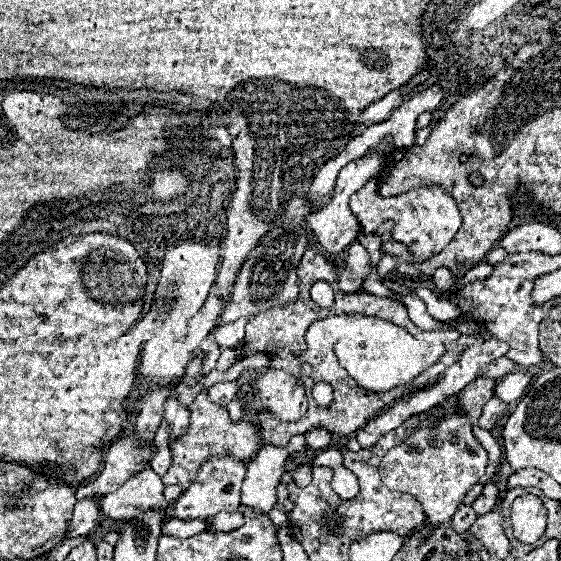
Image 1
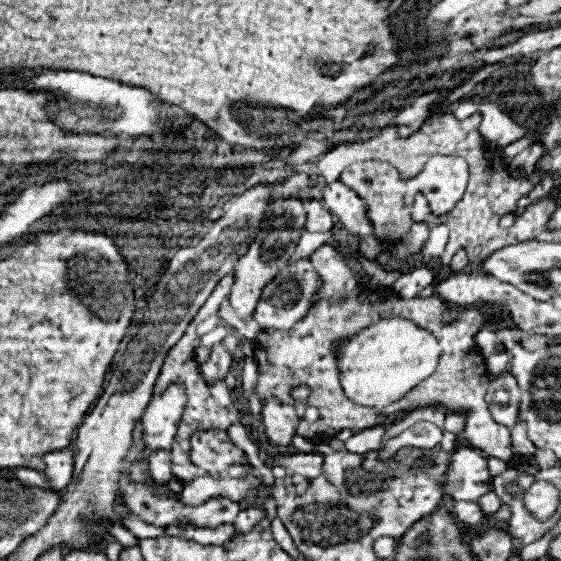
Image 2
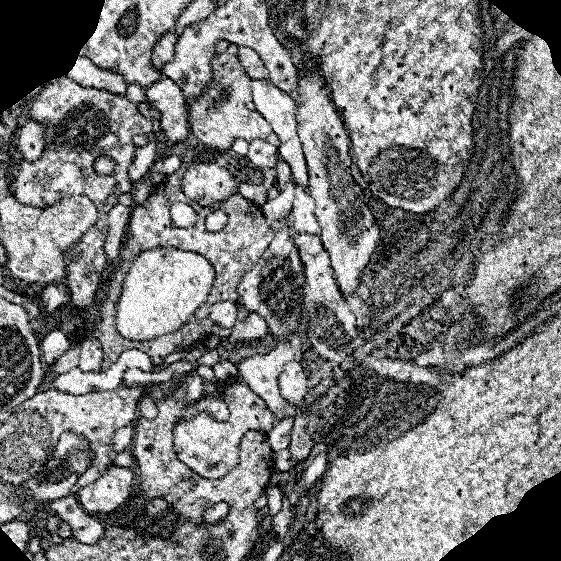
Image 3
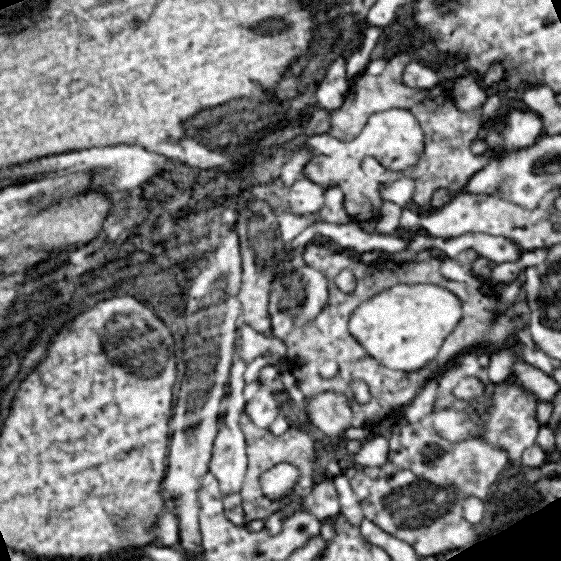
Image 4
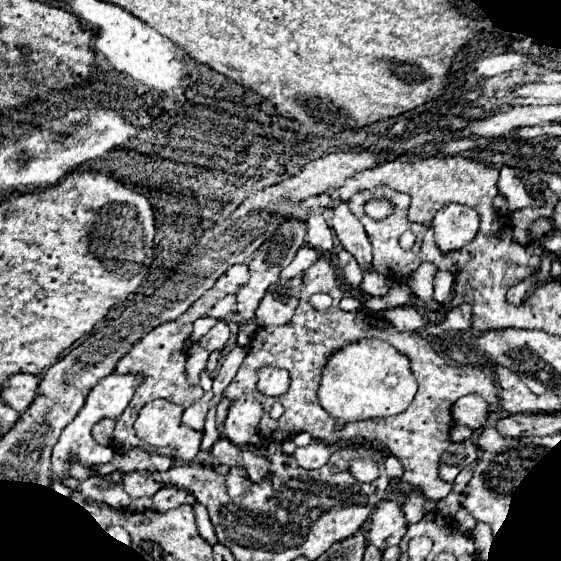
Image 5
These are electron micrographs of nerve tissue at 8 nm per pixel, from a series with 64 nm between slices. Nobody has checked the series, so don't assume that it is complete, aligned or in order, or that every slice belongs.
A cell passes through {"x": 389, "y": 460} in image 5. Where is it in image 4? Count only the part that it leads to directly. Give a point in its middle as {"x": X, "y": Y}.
{"x": 501, "y": 370}

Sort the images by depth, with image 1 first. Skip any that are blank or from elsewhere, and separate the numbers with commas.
1, 3, 4, 2, 5

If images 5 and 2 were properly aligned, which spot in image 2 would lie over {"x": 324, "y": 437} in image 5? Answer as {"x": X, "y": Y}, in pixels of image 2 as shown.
{"x": 369, "y": 425}

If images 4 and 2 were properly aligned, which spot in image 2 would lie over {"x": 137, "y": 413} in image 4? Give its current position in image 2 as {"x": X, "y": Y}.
{"x": 84, "y": 347}

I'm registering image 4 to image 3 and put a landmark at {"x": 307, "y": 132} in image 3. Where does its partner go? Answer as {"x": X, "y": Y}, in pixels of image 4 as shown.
{"x": 209, "y": 420}

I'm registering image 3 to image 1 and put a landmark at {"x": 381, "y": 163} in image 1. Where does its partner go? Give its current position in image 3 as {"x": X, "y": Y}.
{"x": 271, "y": 444}

